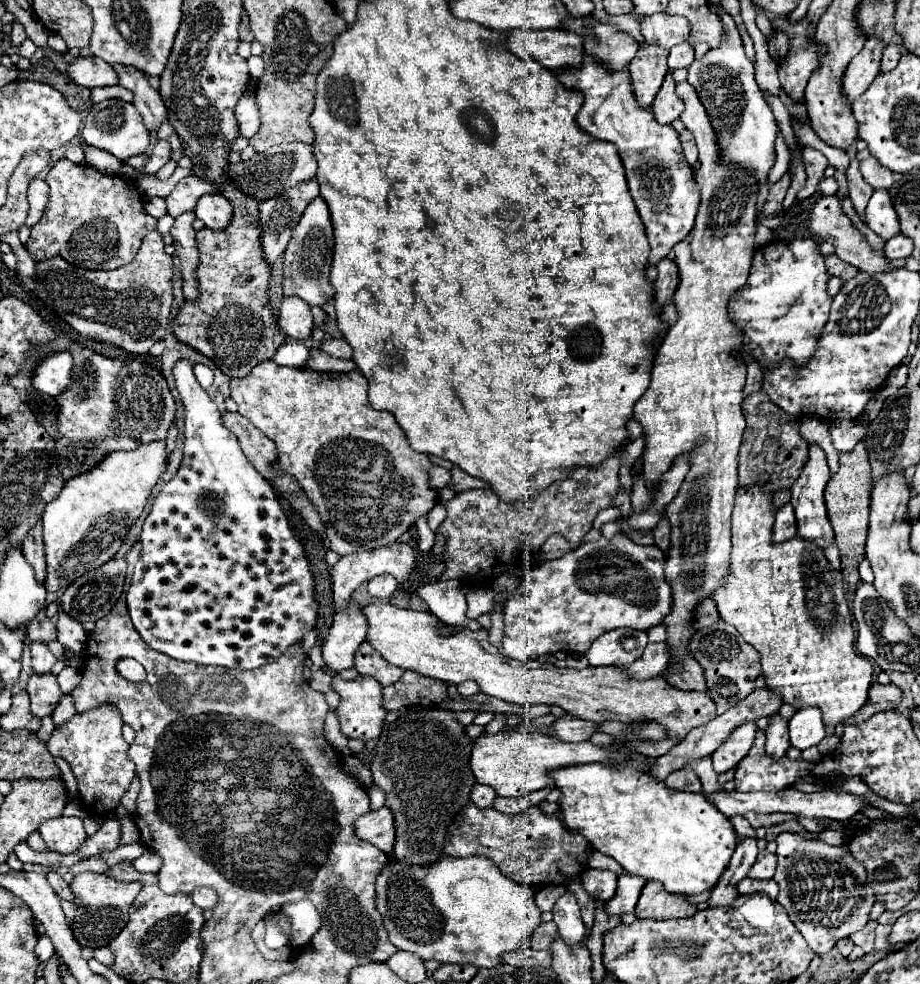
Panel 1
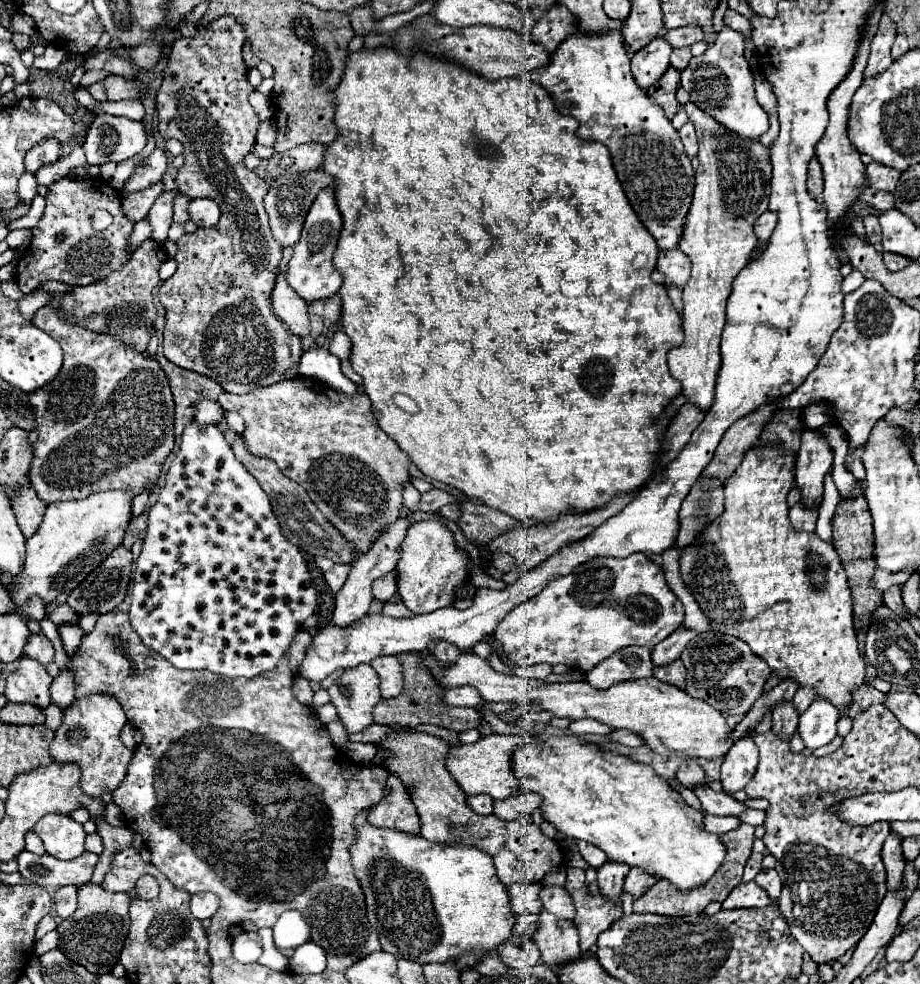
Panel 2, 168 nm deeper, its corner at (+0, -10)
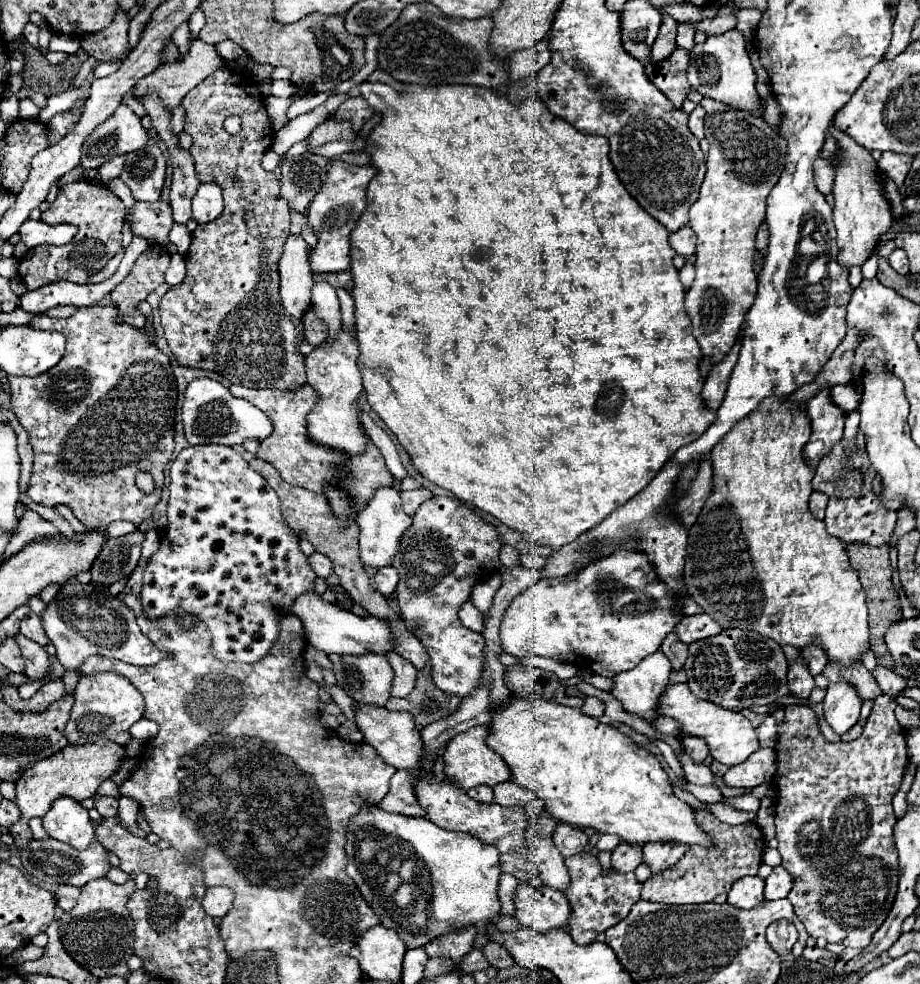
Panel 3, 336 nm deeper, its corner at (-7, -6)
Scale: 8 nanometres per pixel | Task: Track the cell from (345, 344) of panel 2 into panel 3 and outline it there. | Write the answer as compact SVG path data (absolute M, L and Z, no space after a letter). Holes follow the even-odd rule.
M336 288L336 294L340 300L340 308L342 308L342 324L352 328L354 326L354 298L344 288Z

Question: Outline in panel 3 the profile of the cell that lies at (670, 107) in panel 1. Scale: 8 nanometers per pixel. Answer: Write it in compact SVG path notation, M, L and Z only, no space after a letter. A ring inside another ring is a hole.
M676 48L668 58L664 58L664 62L644 64L646 76L658 90L662 90L670 98L670 102L676 108L682 108L682 102L690 92L686 70L688 70L688 50L684 48Z

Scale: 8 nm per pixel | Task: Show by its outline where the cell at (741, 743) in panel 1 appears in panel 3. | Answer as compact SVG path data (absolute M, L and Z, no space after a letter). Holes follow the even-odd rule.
M760 748L754 752L748 762L732 766L724 780L734 788L756 788L764 782L770 782L776 774L776 752L774 748Z

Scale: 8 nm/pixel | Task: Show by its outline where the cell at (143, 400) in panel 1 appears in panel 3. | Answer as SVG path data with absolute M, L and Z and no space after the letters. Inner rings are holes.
M90 306L90 308L78 308L76 314L72 318L50 318L50 316L34 316L30 320L28 326L38 328L38 330L56 330L62 332L66 336L66 354L64 358L48 372L40 374L40 376L8 376L8 384L10 384L10 410L16 414L16 418L20 420L20 424L28 430L30 434L30 444L34 448L34 470L32 470L32 478L28 484L28 498L36 504L42 506L58 506L64 504L72 510L72 514L88 528L88 530L104 530L110 522L114 520L128 520L134 522L136 526L140 526L146 518L152 516L154 506L160 502L160 492L162 492L162 484L164 484L164 466L170 462L172 452L174 452L174 408L176 408L176 396L178 396L178 388L176 388L176 380L170 368L170 360L168 356L158 350L158 346L152 342L152 338L142 330L136 328L132 324L114 324L114 318L118 316L118 310L114 306ZM144 468L148 472L152 472L156 488L152 494L142 494L134 482L136 472Z

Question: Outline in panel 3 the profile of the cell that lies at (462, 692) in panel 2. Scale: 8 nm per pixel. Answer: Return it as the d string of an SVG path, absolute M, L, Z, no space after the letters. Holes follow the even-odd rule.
M434 496L416 510L412 518L412 526L404 532L404 538L400 538L398 552L392 558L392 566L400 574L400 582L396 588L400 618L406 622L408 628L416 630L414 636L424 644L426 652L430 654L434 684L440 690L448 694L456 694L460 698L468 696L480 682L480 672L484 662L482 660L484 638L482 634L472 632L460 624L458 610L470 598L472 588L482 578L484 568L500 568L500 560L498 560L500 548L502 548L502 536L496 532L492 524L482 520L474 510L470 510L468 506L464 506L454 498Z

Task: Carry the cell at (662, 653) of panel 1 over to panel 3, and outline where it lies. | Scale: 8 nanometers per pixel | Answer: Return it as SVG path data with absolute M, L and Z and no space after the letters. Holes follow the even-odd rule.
M698 614L698 616L684 616L680 620L680 624L676 624L676 634L680 636L680 640L684 644L692 644L696 640L704 640L710 636L720 634L724 628L718 626L716 620L712 620L712 616L708 614Z

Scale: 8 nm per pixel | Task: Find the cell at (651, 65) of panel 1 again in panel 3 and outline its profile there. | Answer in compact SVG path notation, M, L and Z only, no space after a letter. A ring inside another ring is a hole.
M662 16L662 26L652 46L652 62L660 62L672 54L672 50L676 48L676 28L678 22L672 16Z

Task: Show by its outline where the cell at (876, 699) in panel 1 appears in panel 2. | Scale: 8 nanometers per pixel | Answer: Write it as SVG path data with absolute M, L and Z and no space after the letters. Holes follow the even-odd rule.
M863 684L861 688L853 690L853 706L849 710L849 718L855 718L857 714L861 714L861 710L867 710L873 704L885 704L887 694L875 690L869 684Z

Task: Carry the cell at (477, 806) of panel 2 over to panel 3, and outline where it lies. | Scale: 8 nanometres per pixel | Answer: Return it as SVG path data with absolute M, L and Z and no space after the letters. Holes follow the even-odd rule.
M476 786L476 788L468 790L466 794L468 794L470 798L474 798L476 802L486 802L486 804L490 804L490 802L494 800L494 796L492 796L492 788L488 788L488 786Z

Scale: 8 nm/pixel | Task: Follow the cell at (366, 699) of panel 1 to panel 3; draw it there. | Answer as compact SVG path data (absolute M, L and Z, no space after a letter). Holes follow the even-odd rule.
M362 654L342 656L342 662L334 666L338 686L356 702L384 706L390 698L394 672L390 670L386 654Z

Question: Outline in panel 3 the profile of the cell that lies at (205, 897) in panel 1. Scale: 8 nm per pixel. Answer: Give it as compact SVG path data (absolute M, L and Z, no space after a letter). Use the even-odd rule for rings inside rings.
M214 886L214 888L208 888L206 890L206 896L204 896L204 910L212 916L212 918L222 918L228 914L230 906L232 906L232 900L234 900L234 892L226 886Z

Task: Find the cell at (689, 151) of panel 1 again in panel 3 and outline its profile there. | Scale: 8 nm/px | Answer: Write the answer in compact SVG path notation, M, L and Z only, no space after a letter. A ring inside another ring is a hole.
M698 104L698 106L692 110L692 114L690 114L690 122L688 122L690 132L692 132L698 140L704 138L704 116L706 116L706 112L704 112L704 108Z

